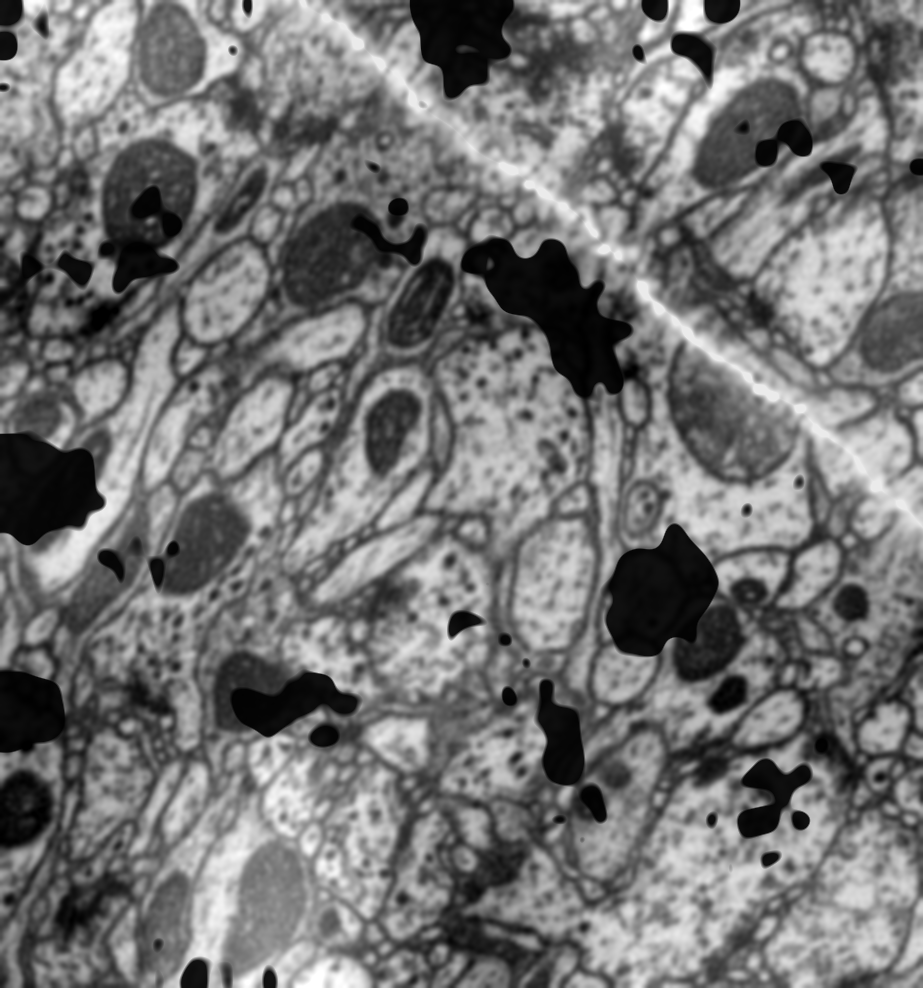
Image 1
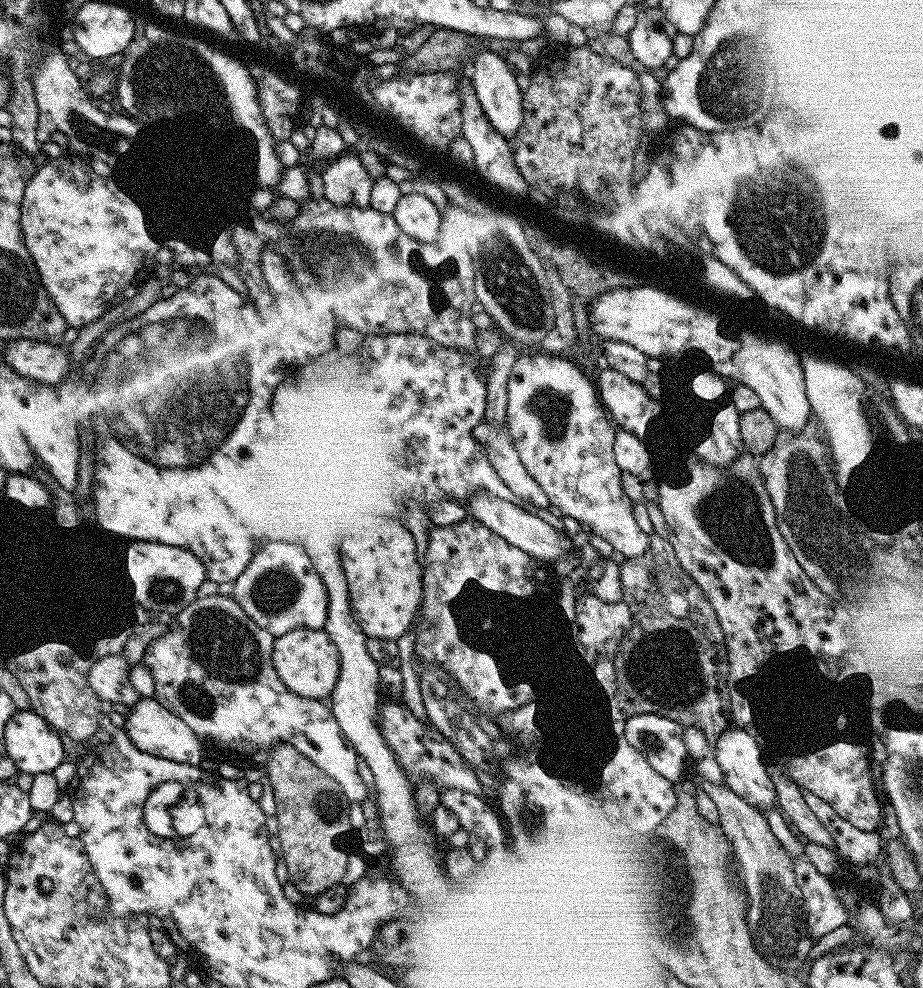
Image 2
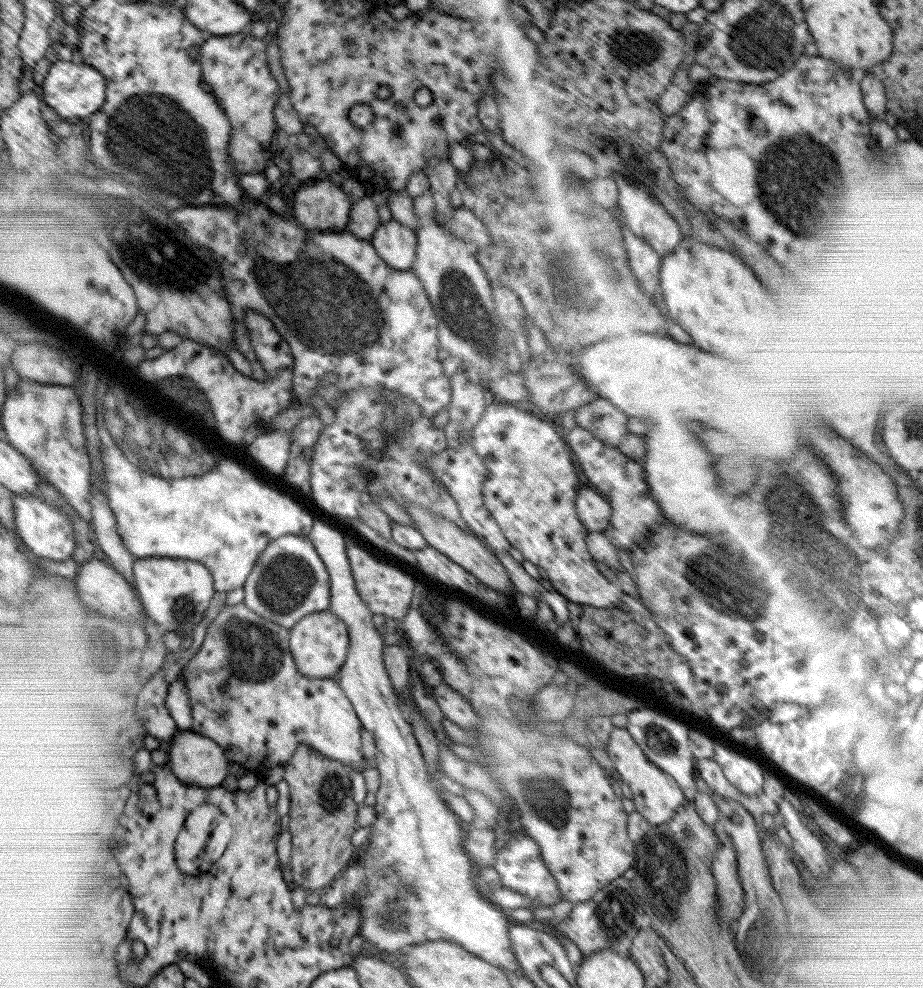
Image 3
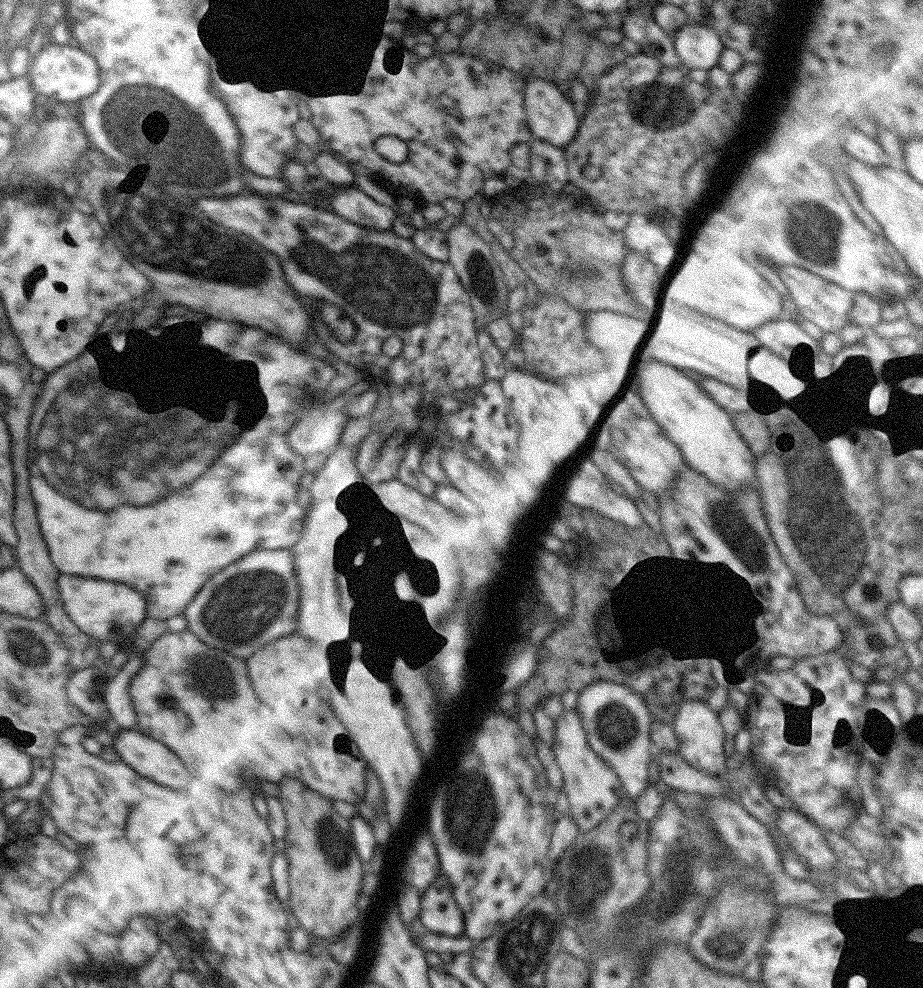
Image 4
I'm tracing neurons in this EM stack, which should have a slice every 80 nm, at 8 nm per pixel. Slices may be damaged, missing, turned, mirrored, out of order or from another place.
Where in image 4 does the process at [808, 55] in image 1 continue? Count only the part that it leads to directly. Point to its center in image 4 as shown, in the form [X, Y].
[64, 73]

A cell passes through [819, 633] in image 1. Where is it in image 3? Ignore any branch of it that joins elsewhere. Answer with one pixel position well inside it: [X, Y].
[155, 653]

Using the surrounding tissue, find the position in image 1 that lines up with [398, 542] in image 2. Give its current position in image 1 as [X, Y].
[534, 550]

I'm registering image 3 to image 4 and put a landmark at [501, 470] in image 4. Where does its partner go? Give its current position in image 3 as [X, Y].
[453, 506]

